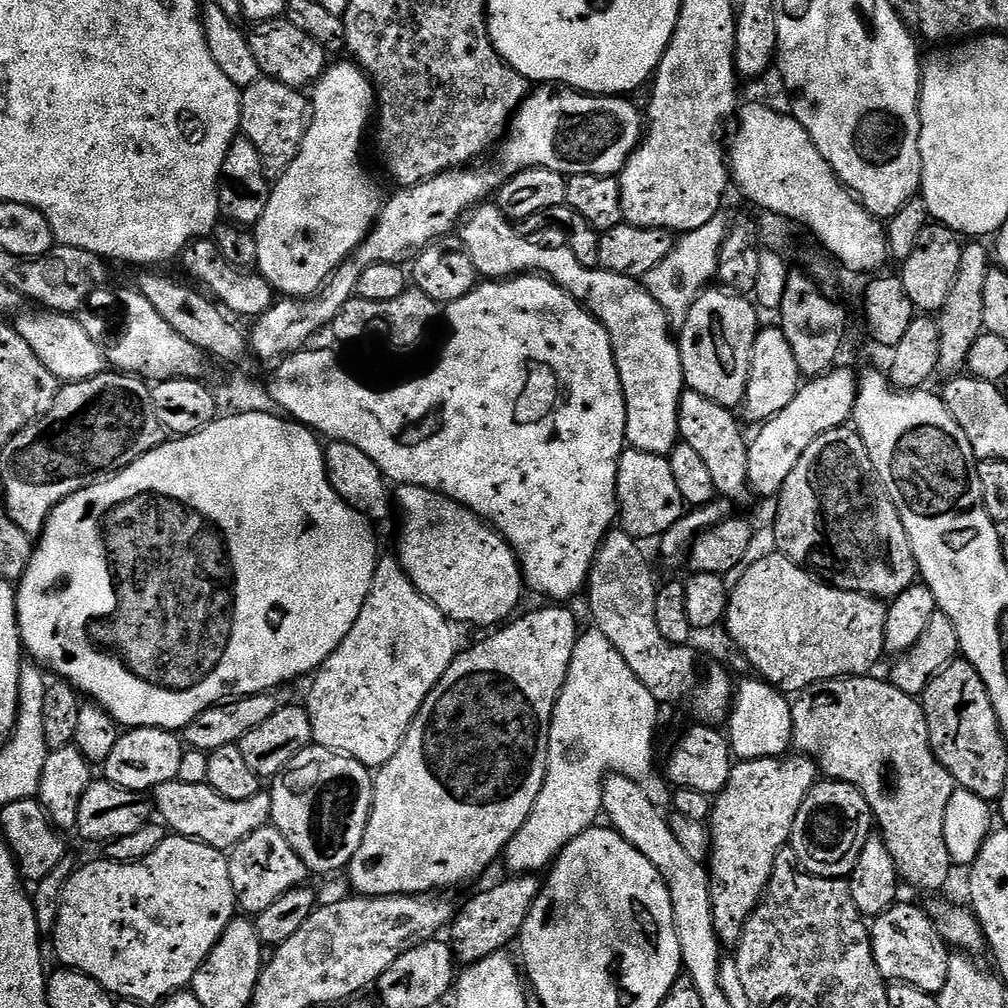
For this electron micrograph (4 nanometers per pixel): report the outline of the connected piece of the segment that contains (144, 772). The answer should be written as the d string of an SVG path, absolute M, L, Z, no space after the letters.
M129 728L121 731L110 758L102 766L103 779L131 792L151 793L158 786L175 780L186 751L181 737L166 728Z

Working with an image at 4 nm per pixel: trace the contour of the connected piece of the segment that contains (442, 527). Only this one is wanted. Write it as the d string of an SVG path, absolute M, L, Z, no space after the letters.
M405 484L399 492L398 512L400 508L404 515L404 533L400 536L398 559L412 585L442 615L457 625L473 624L476 628L488 628L484 630L503 625L517 611L515 608L520 604L520 595L526 592L524 573L508 541L492 525L485 524L475 512L440 492L431 492L429 488L417 484Z

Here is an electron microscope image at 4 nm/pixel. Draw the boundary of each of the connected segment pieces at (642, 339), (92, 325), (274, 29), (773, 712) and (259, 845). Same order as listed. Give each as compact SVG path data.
M485 202L472 209L463 221L458 232L458 239L474 258L474 266L481 277L489 281L506 280L525 274L547 276L563 292L569 292L577 302L583 304L600 325L608 331L612 339L612 353L616 359L616 369L622 382L624 401L626 402L626 440L631 447L667 456L680 440L680 399L686 391L680 346L674 329L668 323L668 316L655 298L644 289L640 280L631 280L629 276L608 272L605 268L587 268L574 258L574 250L570 250L563 242L543 244L543 239L524 236L513 221L506 219L502 210L495 203Z
M131 291L120 296L120 304L124 307L124 321L117 332L111 332L107 322L92 312L85 311L79 317L86 334L90 334L90 338L94 338L96 345L104 352L105 361L121 372L153 376L151 379L156 382L173 378L203 377L206 363L204 353L186 342L182 334L176 334L173 327L162 318L162 314L158 314L158 310L154 310L154 306L150 306L150 302L142 298L140 291Z
M287 18L262 22L251 31L247 33L250 50L254 50L260 71L269 80L277 80L297 90L308 90L330 67L329 49L310 38L306 30L298 30L298 26L291 24Z
M763 679L735 685L734 699L726 721L726 735L737 761L783 757L792 748L792 706L789 697Z
M274 826L254 830L254 834L250 834L227 853L227 858L236 903L243 911L245 908L252 912L248 914L258 914L274 906L274 902L278 902L282 894L301 887L307 881L304 879L310 876L310 870L302 862L294 846L290 846L288 839Z

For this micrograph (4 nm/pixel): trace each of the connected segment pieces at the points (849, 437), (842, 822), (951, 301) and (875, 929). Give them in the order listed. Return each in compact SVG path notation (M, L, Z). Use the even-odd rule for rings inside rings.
M845 426L826 430L826 434L814 438L814 442L810 442L810 446L806 446L806 454L802 454L802 458L798 458L798 466L794 466L794 470L790 470L790 478L786 478L776 502L775 547L791 558L794 563L811 570L819 579L834 585L835 588L841 588L847 592L861 592L885 602L895 600L898 594L902 594L902 590L906 590L910 585L917 583L918 569L914 550L910 546L910 538L906 534L906 526L902 526L902 518L890 498L888 488L880 481L880 475L874 470L874 462L870 462L870 450L866 450L866 442L862 442L862 438L855 427Z
M824 778L806 794L794 818L790 846L804 871L838 880L851 876L858 854L873 832L874 817L864 795L853 784Z
M965 243L962 250L962 262L958 265L958 278L950 286L950 294L941 306L938 319L940 322L940 345L938 346L938 372L944 378L961 375L967 369L970 349L978 342L984 331L983 296L986 287L986 274L990 267L990 252L983 248L983 243Z
M897 902L893 908L886 910L881 916L871 921L870 931L872 933L872 953L874 960L878 962L878 968L884 976L885 981L909 984L923 992L938 993L946 986L946 974L950 970L949 945L944 943L944 938L935 919L932 920L920 908L912 904Z

